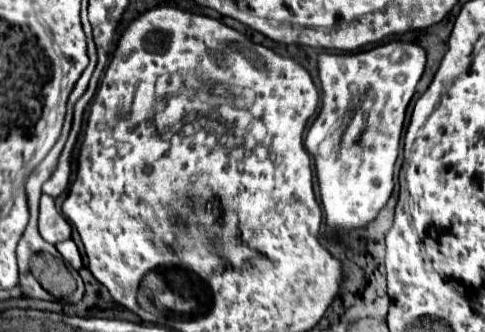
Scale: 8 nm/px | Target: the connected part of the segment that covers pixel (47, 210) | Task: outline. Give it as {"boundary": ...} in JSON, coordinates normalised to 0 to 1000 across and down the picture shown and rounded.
{"boundary":[[[101,584],[85,590],[85,645],[80,645],[80,705],[101,735],[122,735],[130,723],[146,717],[146,681],[126,651],[126,639],[113,620],[113,602]]]}

